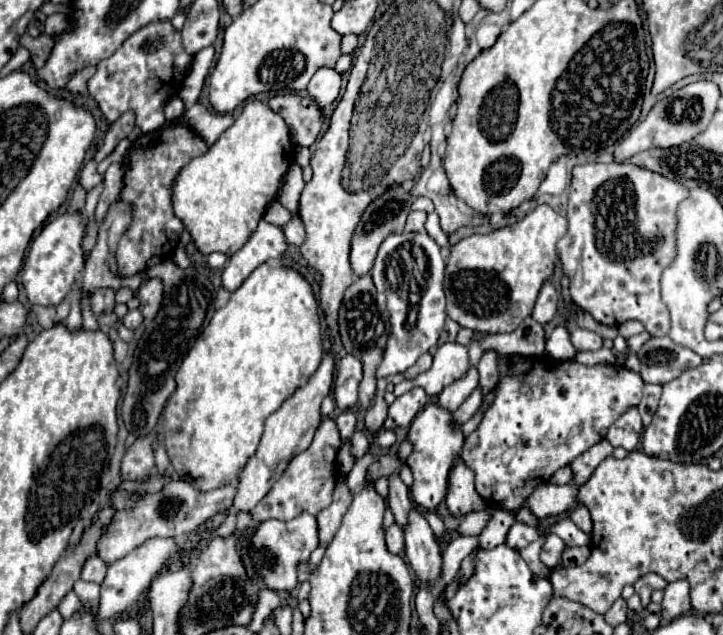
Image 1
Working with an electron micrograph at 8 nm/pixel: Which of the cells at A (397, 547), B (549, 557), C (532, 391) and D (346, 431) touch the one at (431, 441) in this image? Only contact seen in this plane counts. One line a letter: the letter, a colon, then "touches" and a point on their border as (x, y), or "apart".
A: apart
B: apart
C: touches (462, 447)
D: apart

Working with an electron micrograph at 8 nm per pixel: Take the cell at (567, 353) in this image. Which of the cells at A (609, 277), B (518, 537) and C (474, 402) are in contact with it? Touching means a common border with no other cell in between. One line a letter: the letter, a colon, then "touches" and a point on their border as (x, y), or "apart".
A: apart
B: apart
C: apart

